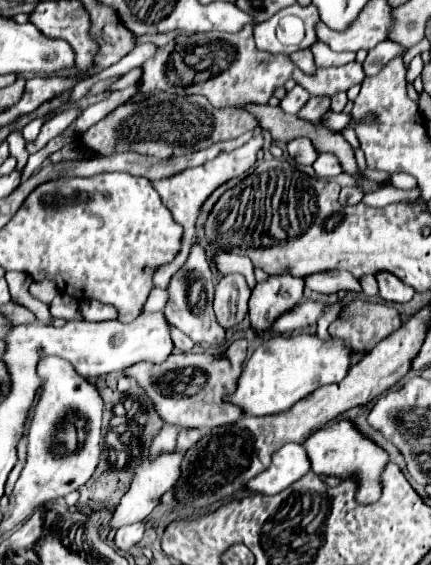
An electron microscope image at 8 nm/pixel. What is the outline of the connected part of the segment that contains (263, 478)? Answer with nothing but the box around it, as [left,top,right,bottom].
[244,444,310,496]

